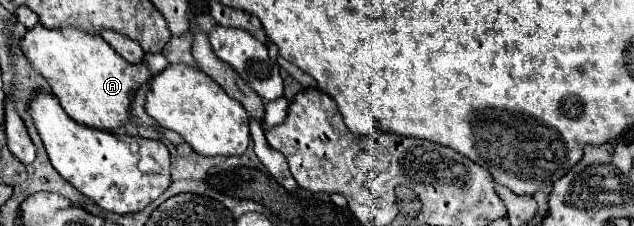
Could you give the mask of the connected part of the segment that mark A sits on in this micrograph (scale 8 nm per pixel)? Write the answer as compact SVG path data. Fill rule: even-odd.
M36 26L24 34L22 50L32 66L48 80L52 94L60 100L66 114L74 122L98 130L114 130L134 120L134 94L154 76L154 72L162 72L168 66L168 60L162 54L144 54L146 58L142 58L142 62L132 64L116 54L100 36L72 26L54 30Z

